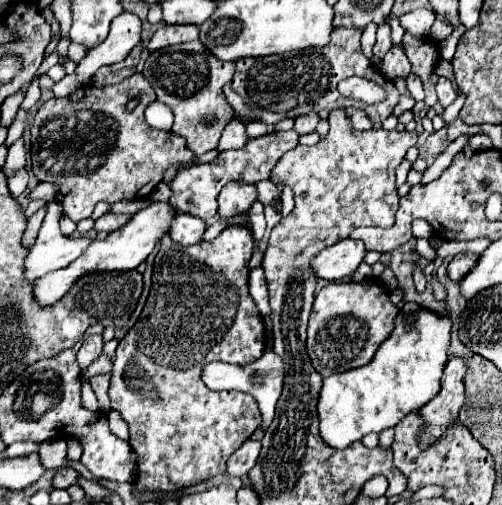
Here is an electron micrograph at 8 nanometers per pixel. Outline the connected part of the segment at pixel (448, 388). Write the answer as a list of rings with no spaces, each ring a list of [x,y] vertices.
[[[454,357],[448,361],[444,375],[442,375],[442,389],[440,393],[428,401],[420,415],[428,423],[428,429],[420,433],[420,445],[426,449],[430,441],[436,441],[446,427],[456,421],[460,407],[464,405],[464,377],[468,373],[468,363],[462,357]]]

